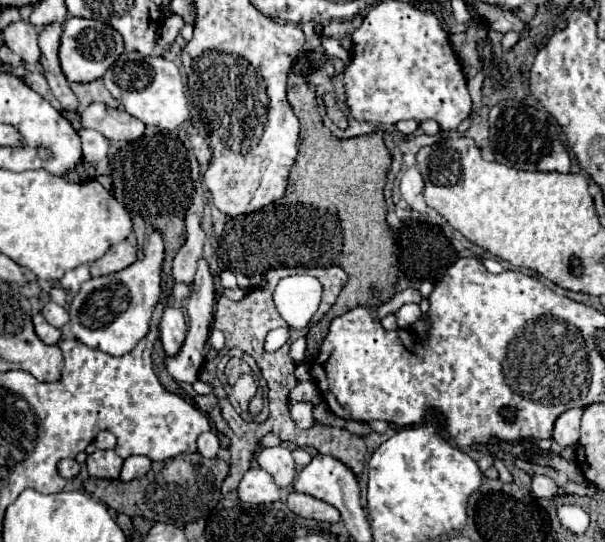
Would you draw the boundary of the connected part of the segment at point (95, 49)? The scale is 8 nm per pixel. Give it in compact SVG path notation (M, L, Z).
M73 17L65 23L61 45L59 45L59 63L69 83L89 83L99 77L113 65L113 61L123 53L123 39L113 27L105 27L101 21Z

